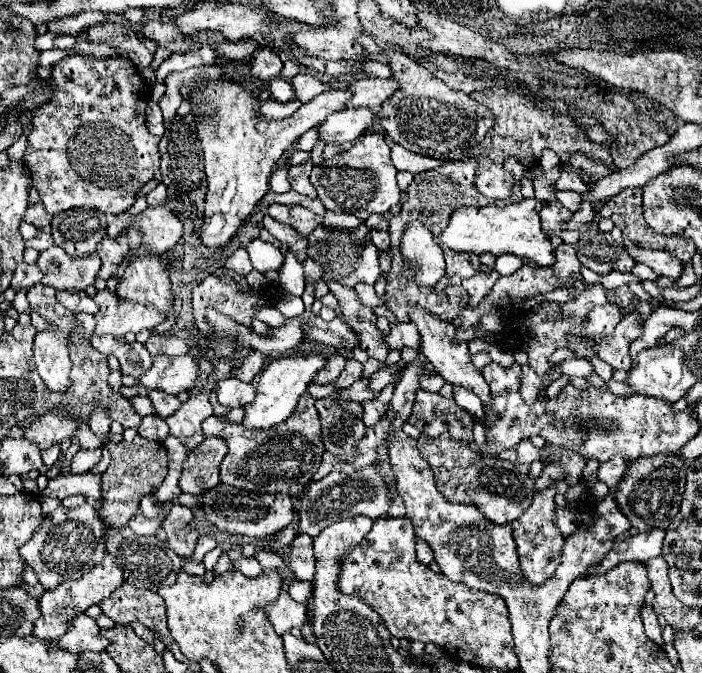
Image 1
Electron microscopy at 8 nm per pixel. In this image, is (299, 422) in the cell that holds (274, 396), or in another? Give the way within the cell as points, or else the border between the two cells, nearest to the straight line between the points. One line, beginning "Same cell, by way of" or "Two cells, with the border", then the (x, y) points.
Two cells, with the border (252, 430), (266, 430), (286, 422), (286, 419), (289, 419), (290, 415), (294, 414), (301, 396), (307, 391)

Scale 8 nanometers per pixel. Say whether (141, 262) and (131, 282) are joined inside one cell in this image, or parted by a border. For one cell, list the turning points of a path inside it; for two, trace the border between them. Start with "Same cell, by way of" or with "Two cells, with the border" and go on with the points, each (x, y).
Same cell, by way of (141, 275)

